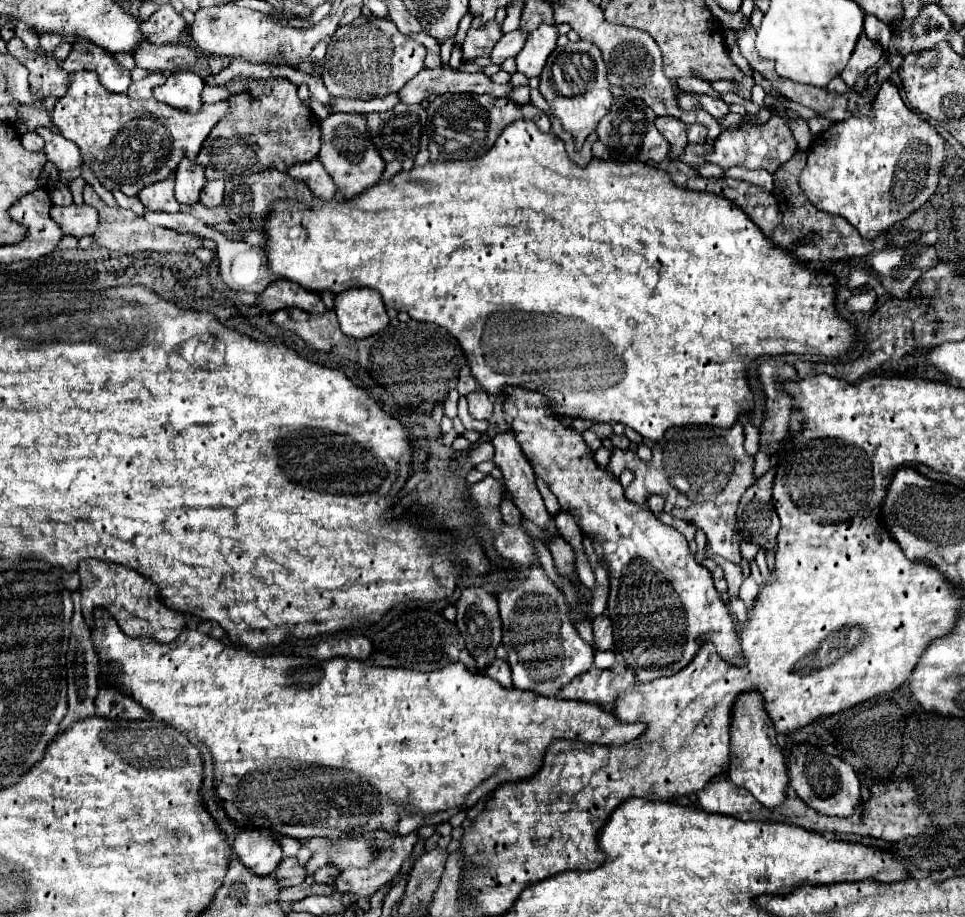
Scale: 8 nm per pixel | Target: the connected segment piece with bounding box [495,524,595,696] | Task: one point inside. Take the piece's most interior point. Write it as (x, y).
(545, 652)

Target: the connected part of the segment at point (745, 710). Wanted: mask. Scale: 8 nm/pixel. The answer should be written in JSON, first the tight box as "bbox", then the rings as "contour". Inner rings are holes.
{"bbox":[729,688,789,808],"contour":[[[751,688],[751,692],[743,692],[731,710],[731,764],[729,778],[733,784],[747,788],[755,800],[759,800],[767,808],[777,808],[785,800],[785,788],[789,784],[787,766],[783,758],[783,750],[777,742],[777,732],[763,708],[763,696]]]}

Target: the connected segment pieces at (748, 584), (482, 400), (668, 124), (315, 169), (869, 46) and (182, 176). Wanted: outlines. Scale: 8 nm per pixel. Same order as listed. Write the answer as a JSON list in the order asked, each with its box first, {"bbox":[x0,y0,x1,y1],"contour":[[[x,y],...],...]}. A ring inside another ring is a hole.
[{"bbox":[739,576,759,610],"contour":[[[751,576],[743,580],[739,596],[741,596],[741,600],[745,602],[745,608],[751,610],[751,604],[755,604],[755,596],[759,596],[759,586],[755,584],[755,580],[753,580]]]},{"bbox":[467,390,493,420],"contour":[[[475,390],[471,394],[467,394],[469,400],[469,414],[475,420],[489,420],[491,412],[493,412],[493,404],[489,400],[489,394],[483,390]]]},{"bbox":[655,118,687,160],"contour":[[[655,118],[655,126],[661,130],[661,134],[669,140],[669,146],[671,146],[671,158],[673,160],[679,160],[681,152],[685,150],[687,146],[687,126],[681,122],[681,120],[675,120],[675,118]]]},{"bbox":[287,158,335,200],"contour":[[[319,158],[307,162],[307,164],[295,164],[295,168],[289,168],[287,174],[295,180],[307,182],[309,190],[313,192],[315,198],[319,200],[331,200],[335,196],[335,184],[325,172],[323,164]]]},{"bbox":[841,34,883,86],"contour":[[[865,34],[859,36],[853,56],[851,56],[849,64],[845,66],[845,70],[841,72],[841,78],[849,86],[853,86],[859,74],[863,74],[869,66],[873,66],[881,60],[881,54],[883,54],[883,48],[879,48],[879,44],[875,44],[875,40],[869,40]]]},{"bbox":[175,160,205,204],"contour":[[[181,160],[175,172],[175,198],[179,204],[195,204],[199,200],[199,192],[205,186],[203,166],[193,160]]]}]

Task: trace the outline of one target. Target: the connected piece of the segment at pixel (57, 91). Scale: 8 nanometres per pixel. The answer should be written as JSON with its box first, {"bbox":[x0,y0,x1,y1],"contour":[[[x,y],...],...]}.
{"bbox":[7,38,69,98],"contour":[[[11,38],[7,42],[7,52],[13,54],[27,70],[29,70],[29,84],[35,96],[55,96],[61,98],[69,88],[69,74],[61,68],[61,62],[57,58],[39,56],[25,48],[25,44],[19,38]]]}

